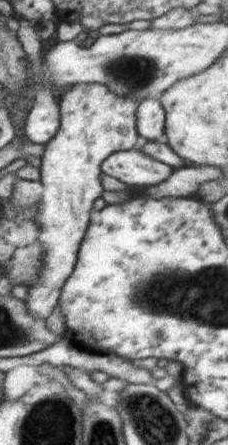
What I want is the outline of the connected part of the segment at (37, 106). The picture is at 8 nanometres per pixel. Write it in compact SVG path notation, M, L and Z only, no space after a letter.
M41 87L36 92L35 98L23 129L29 141L44 146L56 135L61 121L61 113L52 88Z

